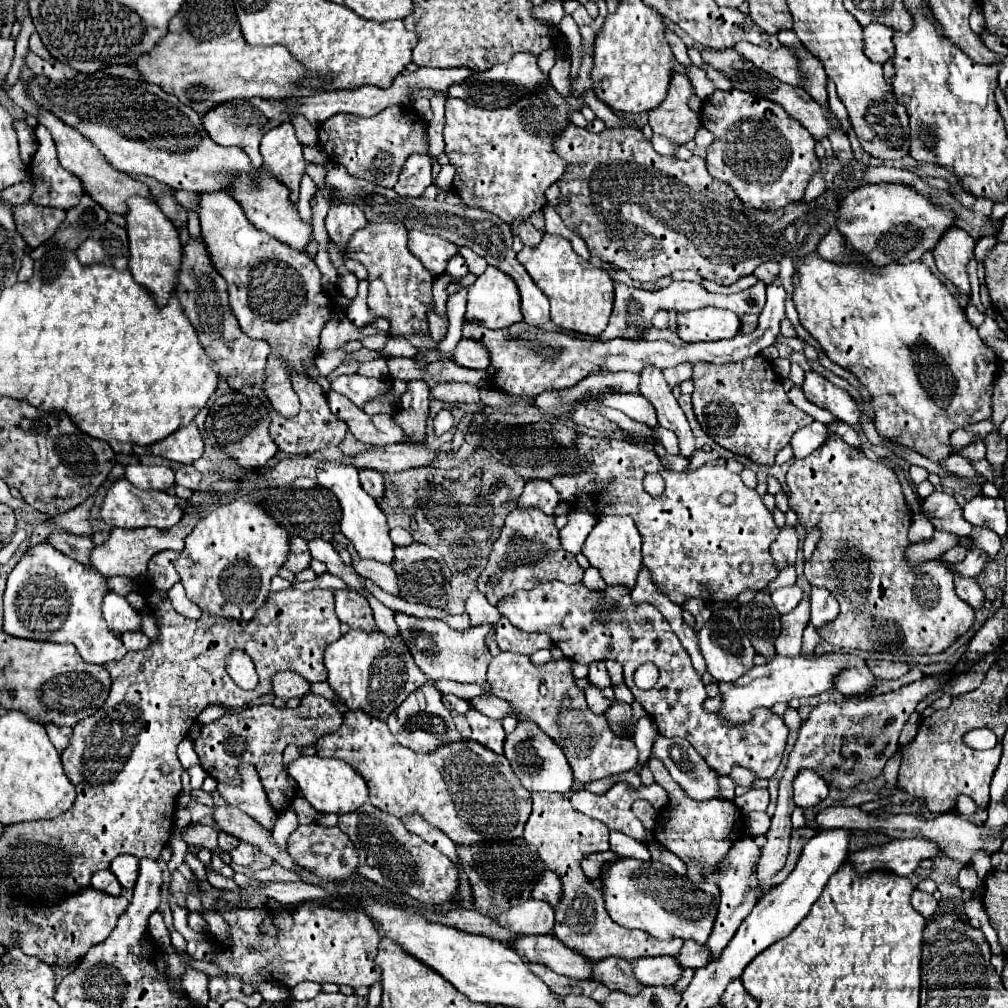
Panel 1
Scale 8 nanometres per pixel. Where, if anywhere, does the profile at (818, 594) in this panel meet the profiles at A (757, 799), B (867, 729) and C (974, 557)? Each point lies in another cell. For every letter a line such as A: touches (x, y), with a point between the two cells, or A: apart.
A: apart
B: apart
C: apart

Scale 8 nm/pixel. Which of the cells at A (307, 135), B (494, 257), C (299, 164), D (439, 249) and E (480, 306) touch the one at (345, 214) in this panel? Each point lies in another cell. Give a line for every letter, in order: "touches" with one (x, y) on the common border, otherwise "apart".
A: apart
B: touches (353, 204)
C: apart
D: apart
E: apart

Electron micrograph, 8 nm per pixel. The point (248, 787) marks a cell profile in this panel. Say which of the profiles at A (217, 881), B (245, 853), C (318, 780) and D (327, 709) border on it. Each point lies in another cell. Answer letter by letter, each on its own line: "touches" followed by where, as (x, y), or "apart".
A: apart
B: apart
C: apart
D: touches (259, 780)

